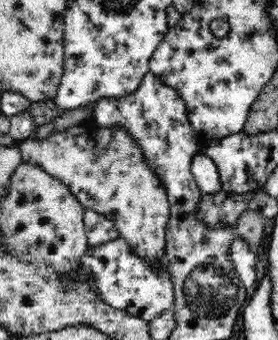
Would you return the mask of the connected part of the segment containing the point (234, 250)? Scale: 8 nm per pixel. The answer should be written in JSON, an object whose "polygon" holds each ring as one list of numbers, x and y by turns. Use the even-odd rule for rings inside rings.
{"polygon":[[239,234,231,240,229,260,235,266,235,272,239,274,239,280,243,282,243,288,251,296,257,290,257,270,255,270,257,254,251,252,251,246]]}

